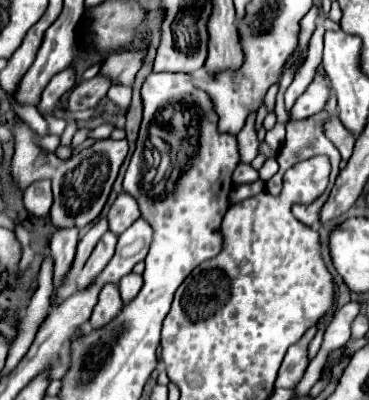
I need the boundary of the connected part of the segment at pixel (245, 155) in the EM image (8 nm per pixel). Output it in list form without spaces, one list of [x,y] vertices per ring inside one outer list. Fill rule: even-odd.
[[[256,113],[250,114],[244,128],[237,135],[239,153],[243,163],[251,163],[258,155],[260,143],[255,130],[255,119]]]

